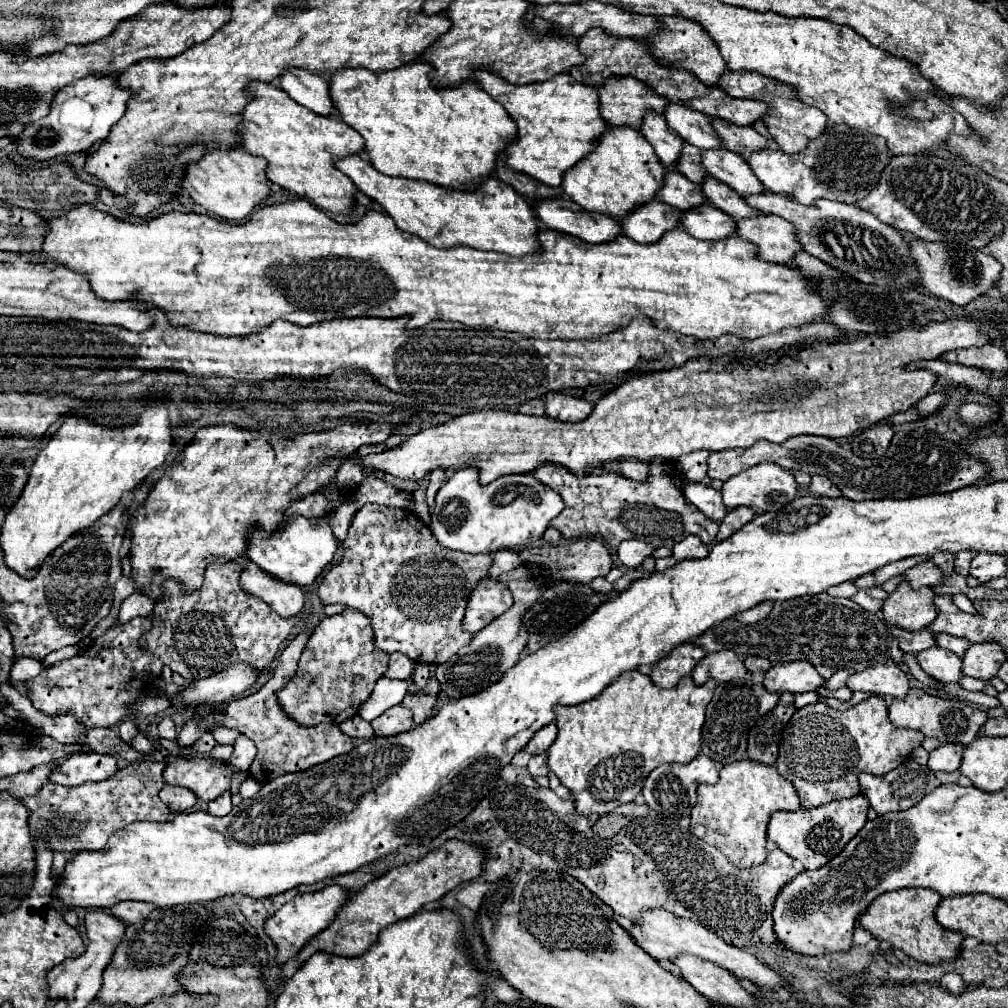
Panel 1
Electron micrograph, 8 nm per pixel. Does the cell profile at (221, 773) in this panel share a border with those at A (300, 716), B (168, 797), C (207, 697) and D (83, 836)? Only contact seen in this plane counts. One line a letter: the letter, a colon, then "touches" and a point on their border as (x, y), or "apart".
A: apart
B: touches (183, 786)
C: apart
D: touches (163, 771)

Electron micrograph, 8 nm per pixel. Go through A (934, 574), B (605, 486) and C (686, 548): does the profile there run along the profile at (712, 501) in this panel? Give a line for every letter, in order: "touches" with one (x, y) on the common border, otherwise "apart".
A: apart
B: touches (696, 506)
C: apart

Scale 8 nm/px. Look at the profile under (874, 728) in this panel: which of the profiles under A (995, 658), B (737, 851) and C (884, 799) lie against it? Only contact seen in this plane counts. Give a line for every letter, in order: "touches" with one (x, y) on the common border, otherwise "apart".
A: apart
B: touches (791, 784)
C: touches (878, 774)

